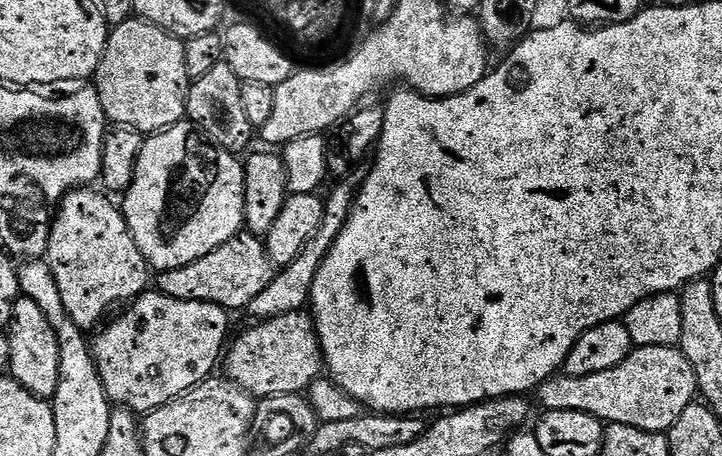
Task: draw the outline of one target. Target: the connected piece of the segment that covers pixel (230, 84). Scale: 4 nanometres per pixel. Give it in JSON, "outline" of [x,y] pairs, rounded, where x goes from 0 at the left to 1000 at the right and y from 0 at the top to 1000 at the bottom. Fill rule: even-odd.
{"outline":[[[313,138],[294,147],[281,171],[262,182],[259,261],[270,272],[292,314],[312,325],[314,333],[338,338],[350,322],[348,316],[349,298],[352,307],[352,283],[335,232],[335,180]]]}

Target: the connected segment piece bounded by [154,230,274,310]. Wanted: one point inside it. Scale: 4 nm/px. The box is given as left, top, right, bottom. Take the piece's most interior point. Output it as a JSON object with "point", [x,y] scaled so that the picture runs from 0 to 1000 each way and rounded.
{"point":[321,605]}

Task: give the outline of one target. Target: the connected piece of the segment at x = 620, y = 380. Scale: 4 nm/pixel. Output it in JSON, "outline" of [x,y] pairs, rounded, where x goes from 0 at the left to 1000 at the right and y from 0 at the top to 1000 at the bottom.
{"outline":[[[877,761],[874,776],[850,811],[834,811],[834,820],[784,825],[771,820],[751,838],[741,853],[740,871],[749,897],[801,899],[837,923],[838,932],[878,934],[896,947],[924,950],[939,925],[945,899],[965,875],[967,853],[961,803],[950,794],[940,761]]]}

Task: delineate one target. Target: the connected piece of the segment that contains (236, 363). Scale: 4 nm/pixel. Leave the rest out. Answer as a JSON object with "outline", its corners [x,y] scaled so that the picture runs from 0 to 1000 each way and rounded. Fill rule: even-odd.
{"outline":[[[425,682],[391,689],[385,697],[361,702],[348,713],[327,748],[314,757],[309,805],[316,805],[314,831],[352,873],[421,864],[450,814],[449,779],[438,730],[438,704]]]}

